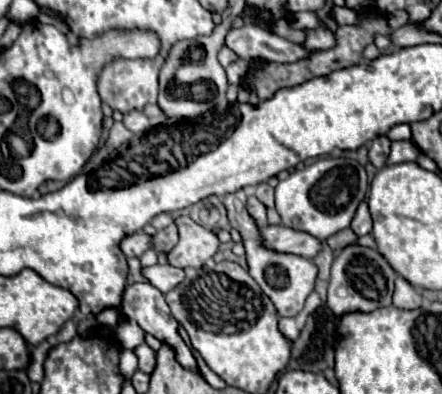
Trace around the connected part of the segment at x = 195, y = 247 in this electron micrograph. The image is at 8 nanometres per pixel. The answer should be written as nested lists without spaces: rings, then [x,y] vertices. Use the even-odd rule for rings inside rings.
[[[190,216],[176,220],[180,230],[180,242],[168,252],[168,264],[178,268],[204,266],[218,252],[218,238],[212,230],[202,228]]]

